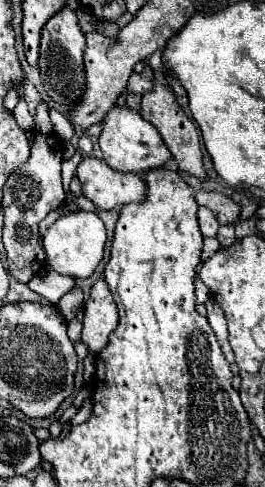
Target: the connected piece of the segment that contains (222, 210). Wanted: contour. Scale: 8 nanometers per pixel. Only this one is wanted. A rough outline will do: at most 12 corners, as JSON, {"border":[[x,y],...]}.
{"border":[[197,191],[197,203],[221,225],[235,223],[239,205],[215,191]]}

